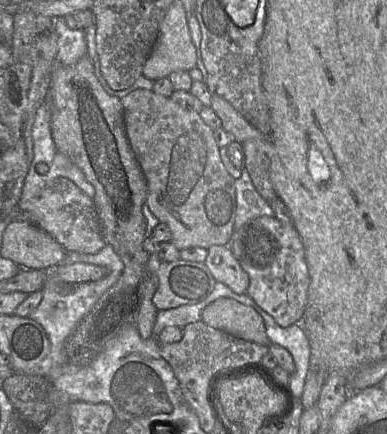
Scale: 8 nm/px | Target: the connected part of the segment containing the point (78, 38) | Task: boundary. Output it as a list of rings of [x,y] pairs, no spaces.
[[[62,16],[51,17],[58,35],[56,64],[69,66],[86,56],[85,31],[71,29]]]

